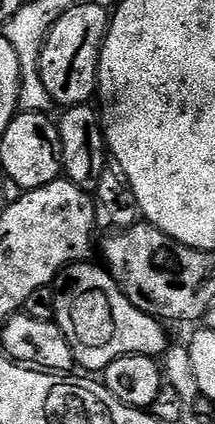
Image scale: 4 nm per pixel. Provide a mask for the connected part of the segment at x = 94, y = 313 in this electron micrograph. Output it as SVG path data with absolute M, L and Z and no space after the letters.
M90 264L68 266L52 286L56 299L54 320L68 339L75 362L86 369L104 371L124 355L161 358L168 348L163 322L137 309L101 264Z

